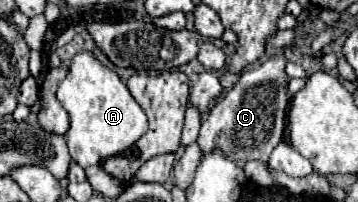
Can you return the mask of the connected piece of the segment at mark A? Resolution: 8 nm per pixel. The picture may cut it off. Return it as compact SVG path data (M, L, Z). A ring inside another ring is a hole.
M92 53L74 55L68 77L60 83L56 95L70 115L70 129L66 133L68 151L80 167L102 165L108 157L130 149L148 131L148 119L128 87L114 71L98 63Z

